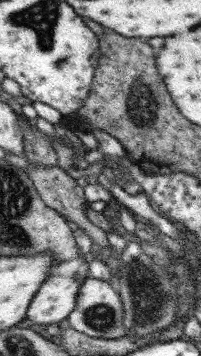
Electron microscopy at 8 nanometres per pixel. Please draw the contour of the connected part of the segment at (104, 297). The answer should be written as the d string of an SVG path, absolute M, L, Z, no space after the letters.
M88 277L80 284L74 310L67 318L68 324L70 324L70 328L78 332L83 332L86 336L91 336L92 338L105 338L110 340L126 337L123 310L122 299L120 299L115 284Z

